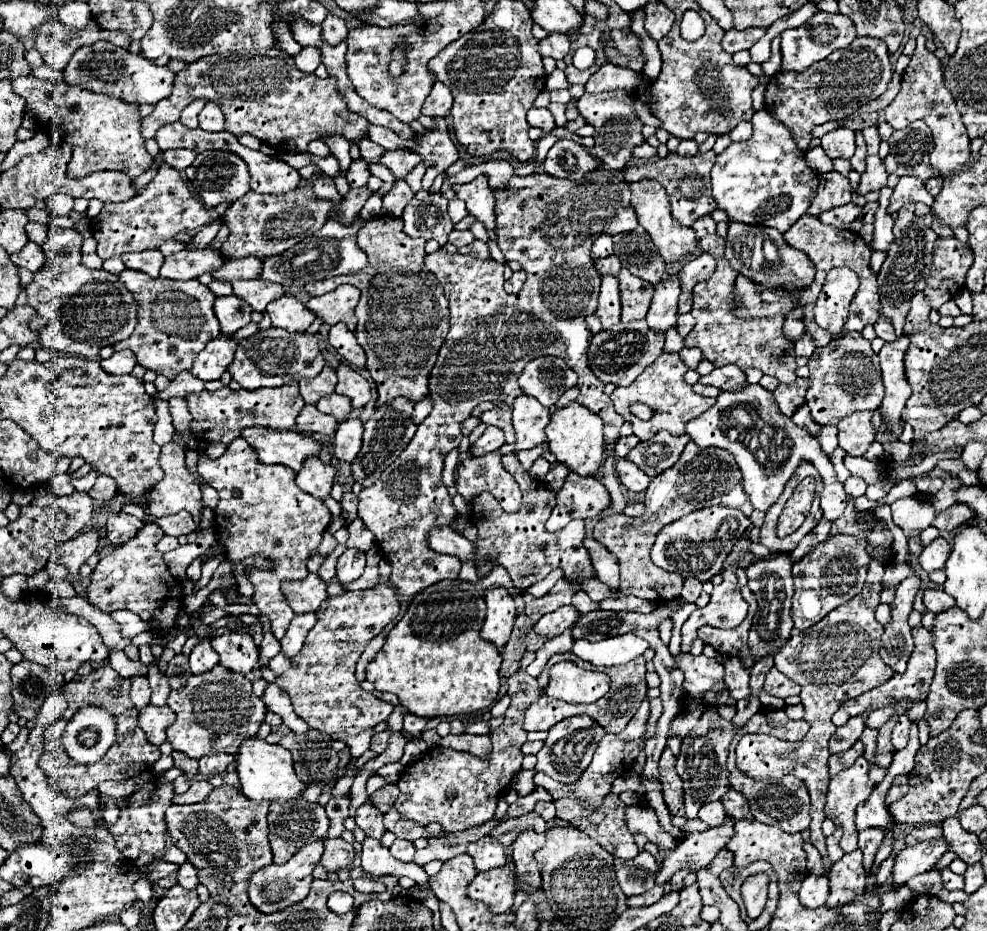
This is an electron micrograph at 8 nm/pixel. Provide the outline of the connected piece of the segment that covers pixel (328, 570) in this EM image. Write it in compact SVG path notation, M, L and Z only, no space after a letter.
M338 544L334 551L328 556L328 559L326 559L326 563L320 567L318 575L320 575L326 583L330 583L330 581L334 579L336 575L336 562L346 549L345 544Z

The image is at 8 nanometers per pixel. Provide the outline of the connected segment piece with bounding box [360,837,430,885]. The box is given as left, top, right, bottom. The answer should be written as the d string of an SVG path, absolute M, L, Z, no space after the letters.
M372 837L364 839L360 857L362 857L362 869L372 877L393 875L400 878L406 876L414 879L418 885L424 885L430 879L426 875L426 871L422 867L418 867L416 863L406 863L404 865L404 863L394 861L390 851L378 839L372 839Z

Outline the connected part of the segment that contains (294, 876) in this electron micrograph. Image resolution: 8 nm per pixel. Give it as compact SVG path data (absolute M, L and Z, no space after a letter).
M318 839L314 843L308 843L306 847L302 847L296 855L292 855L292 859L284 865L268 865L260 871L256 871L250 879L250 889L248 889L248 899L250 903L260 911L260 913L274 913L274 911L282 911L288 909L290 903L300 903L306 899L310 885L312 885L312 869L320 863L322 857L322 841Z

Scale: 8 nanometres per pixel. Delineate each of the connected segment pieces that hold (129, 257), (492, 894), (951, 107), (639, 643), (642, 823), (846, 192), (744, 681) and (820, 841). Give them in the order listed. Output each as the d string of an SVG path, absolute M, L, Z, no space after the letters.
M158 249L140 251L140 253L126 253L126 255L122 255L122 261L128 269L148 273L150 277L158 277L158 271L164 263L164 255Z
M514 863L504 869L484 871L474 877L468 887L468 897L484 903L492 913L506 913L514 903Z
M918 37L918 47L902 75L902 89L896 95L896 99L884 109L884 121L894 130L906 128L916 119L926 121L926 125L932 129L934 137L934 151L932 151L932 167L940 171L942 177L950 177L954 171L960 171L962 167L970 165L970 139L966 135L964 123L960 119L960 111L956 109L954 97L944 85L944 67L942 61L924 47L924 37Z
M634 633L602 639L598 643L590 643L586 639L580 639L574 643L572 653L580 657L582 661L588 661L592 665L622 665L636 657L640 657L648 649L648 643L640 639Z
M632 805L632 807L626 807L626 823L630 827L632 833L640 831L648 837L648 841L656 843L660 849L674 849L676 847L676 839L672 839L658 823L656 819L656 813L650 809L650 807L644 807L644 805Z
M836 171L830 173L822 173L820 175L820 187L816 193L816 199L812 201L812 205L808 207L808 215L818 217L822 211L828 211L832 207L838 205L846 205L850 203L852 195L850 195L850 183L846 177L842 177Z
M728 657L724 661L724 665L726 665L724 667L726 669L724 681L726 681L728 689L730 689L730 697L734 701L738 701L738 699L750 699L752 691L750 691L750 685L748 685L748 681L750 681L748 669L740 667L742 663L738 659L734 659L734 657Z
M878 559L870 563L866 585L862 593L856 595L854 601L830 611L830 615L826 615L820 623L816 623L810 629L804 631L792 629L790 639L782 645L778 655L774 655L776 669L802 687L800 697L806 711L804 719L810 723L810 731L806 733L806 737L800 743L776 743L776 737L744 735L736 747L736 765L744 775L752 779L778 779L780 775L796 775L806 783L812 799L810 841L822 855L822 863L826 869L824 875L832 867L832 861L826 853L826 835L822 833L822 821L826 819L824 803L830 781L828 741L836 731L832 715L844 701L860 697L862 693L886 683L894 675L894 671L890 671L890 667L882 663L880 637L884 629L874 617L874 611L880 605L882 575L884 575L884 565L880 563L882 561Z

